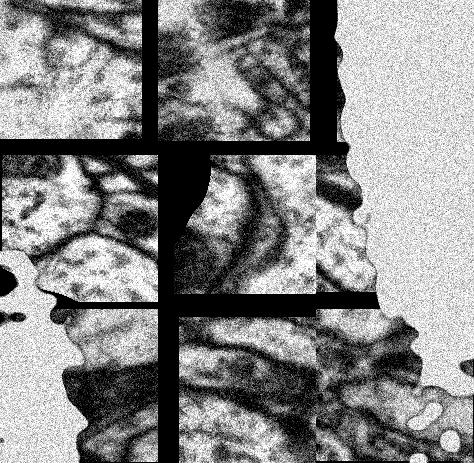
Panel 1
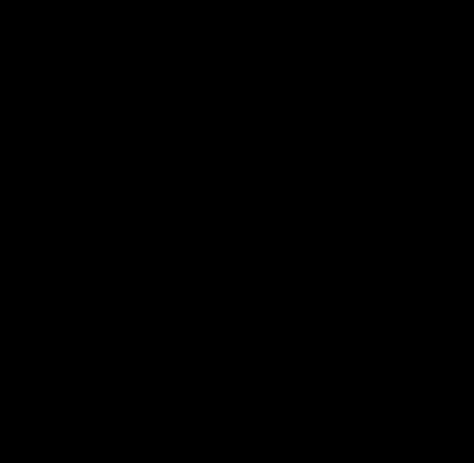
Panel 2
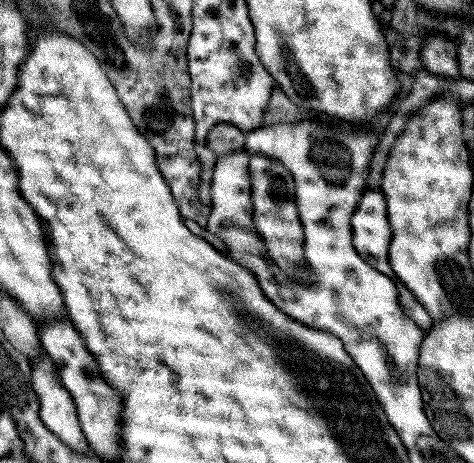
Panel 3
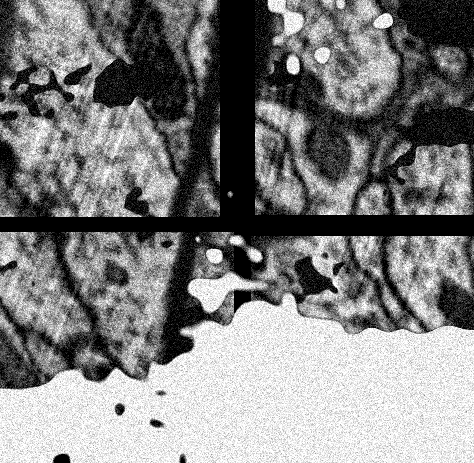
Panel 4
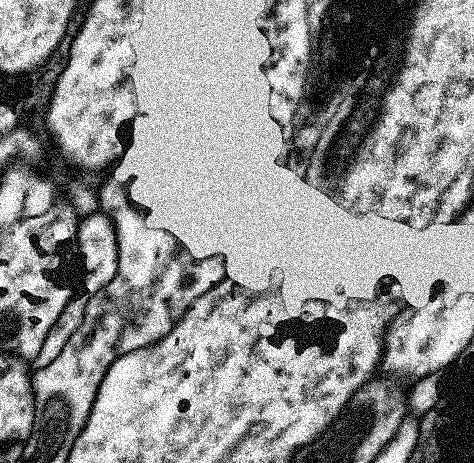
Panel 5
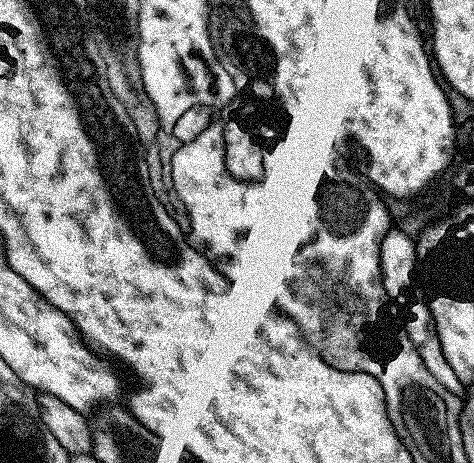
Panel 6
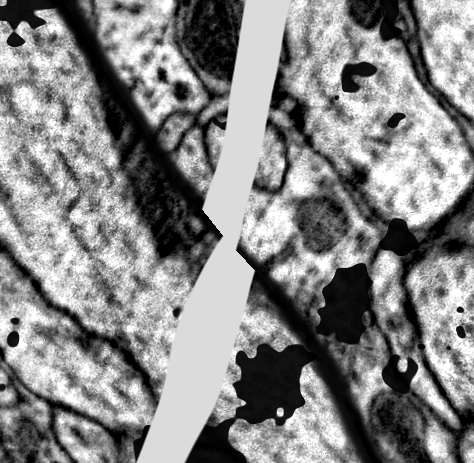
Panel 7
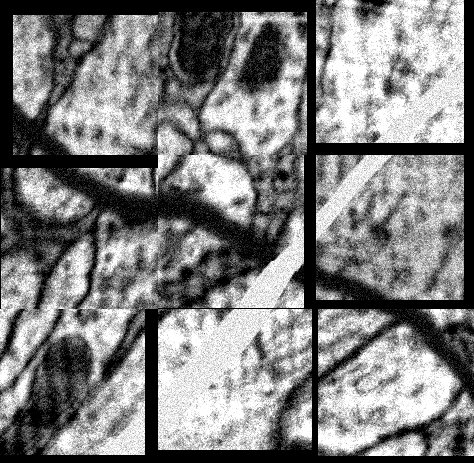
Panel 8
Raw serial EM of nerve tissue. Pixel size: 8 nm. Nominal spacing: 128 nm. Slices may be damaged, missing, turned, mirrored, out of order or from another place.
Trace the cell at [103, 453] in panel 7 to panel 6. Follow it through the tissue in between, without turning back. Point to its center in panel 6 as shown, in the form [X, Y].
[71, 430]

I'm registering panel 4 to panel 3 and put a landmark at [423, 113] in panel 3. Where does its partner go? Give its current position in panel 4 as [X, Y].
[416, 89]

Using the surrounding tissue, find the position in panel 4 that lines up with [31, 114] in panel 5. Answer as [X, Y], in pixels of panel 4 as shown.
[436, 90]

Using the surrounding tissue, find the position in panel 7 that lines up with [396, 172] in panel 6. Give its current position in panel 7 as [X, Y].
[398, 182]

